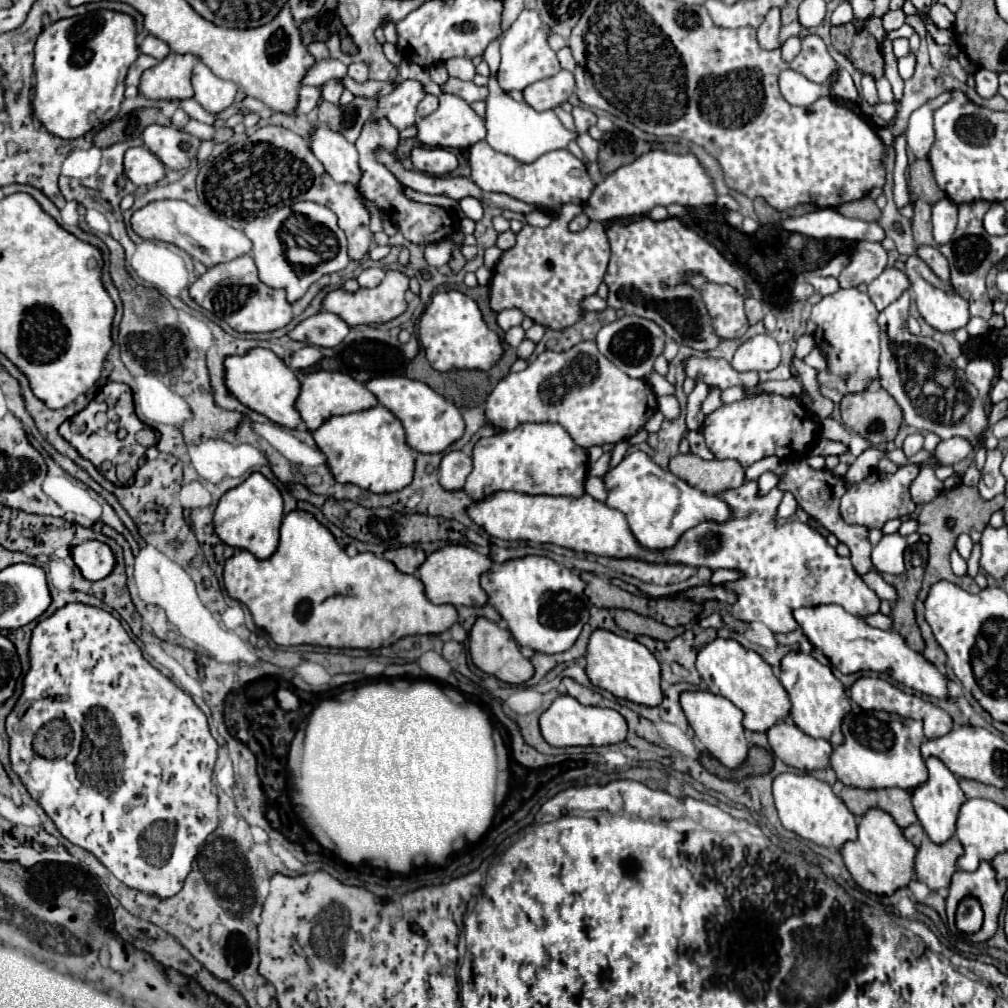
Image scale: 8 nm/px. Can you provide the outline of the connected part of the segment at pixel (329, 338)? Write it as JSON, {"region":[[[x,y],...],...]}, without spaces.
{"region":[[[320,310],[318,314],[302,320],[288,336],[304,344],[334,348],[348,336],[348,330],[348,324],[336,314]]]}

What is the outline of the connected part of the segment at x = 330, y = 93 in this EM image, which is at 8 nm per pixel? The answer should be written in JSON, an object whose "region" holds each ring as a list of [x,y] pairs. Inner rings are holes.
{"region":[[[334,78],[334,80],[326,82],[326,84],[324,84],[324,90],[322,90],[322,100],[328,100],[328,102],[334,102],[334,104],[338,104],[338,98],[340,98],[342,90],[344,90],[344,86],[342,86],[342,80]]]}

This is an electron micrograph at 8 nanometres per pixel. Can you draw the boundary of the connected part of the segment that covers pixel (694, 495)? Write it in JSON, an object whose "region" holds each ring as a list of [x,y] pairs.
{"region":[[[642,450],[630,452],[616,468],[604,476],[604,482],[608,490],[606,504],[626,516],[634,538],[648,550],[664,550],[674,546],[688,528],[696,526],[702,520],[726,522],[732,516],[730,506],[720,498],[704,494],[684,480],[676,478],[670,470],[660,468]]]}

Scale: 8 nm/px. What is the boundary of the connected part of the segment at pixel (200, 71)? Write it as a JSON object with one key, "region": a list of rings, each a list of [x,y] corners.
{"region":[[[200,60],[192,72],[192,86],[194,96],[208,112],[220,112],[228,108],[238,92],[238,86],[234,82],[216,78],[216,74],[212,74],[212,70],[208,70],[208,66],[204,66]]]}

